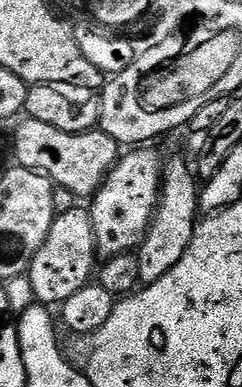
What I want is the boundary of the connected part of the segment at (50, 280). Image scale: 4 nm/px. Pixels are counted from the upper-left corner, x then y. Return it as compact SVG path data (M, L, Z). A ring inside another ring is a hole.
M79 207L72 211L60 210L49 229L49 237L45 237L45 245L37 249L37 257L33 257L31 262L29 278L32 296L43 305L61 305L66 299L73 297L77 289L92 282L96 267L97 248L90 210L83 208L82 211Z

